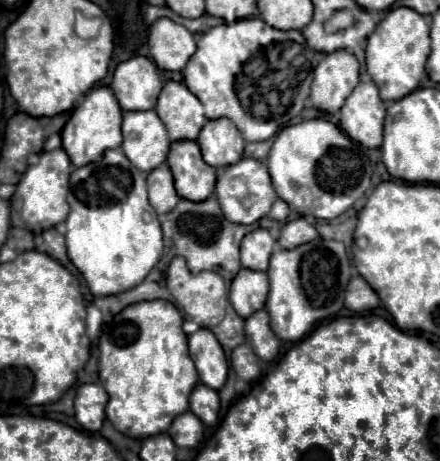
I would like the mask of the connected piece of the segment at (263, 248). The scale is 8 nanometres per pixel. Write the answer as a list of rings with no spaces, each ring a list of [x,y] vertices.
[[[259,228],[255,232],[249,232],[241,242],[241,264],[243,264],[243,268],[265,272],[267,262],[269,262],[271,252],[273,252],[273,246],[275,246],[275,238],[267,230]]]

